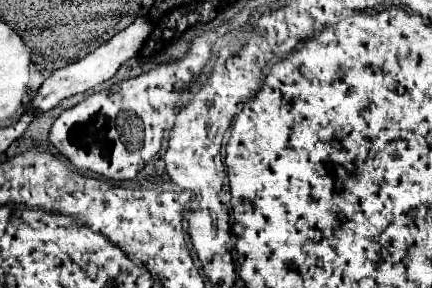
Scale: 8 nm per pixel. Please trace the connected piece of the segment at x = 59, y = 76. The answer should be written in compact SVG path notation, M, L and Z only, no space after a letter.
M137 18L131 26L127 26L127 28L121 30L119 34L115 34L109 42L101 44L95 52L87 54L85 58L81 58L81 60L77 60L77 62L73 62L73 64L69 64L69 66L65 66L65 68L55 70L55 72L43 82L43 86L39 88L39 92L31 98L29 110L33 110L35 114L47 112L47 110L55 108L61 100L65 100L65 98L69 98L69 96L73 96L73 94L83 94L83 92L87 92L87 90L91 90L91 88L95 88L95 86L99 86L99 84L111 80L123 62L127 62L129 58L135 58L135 56L139 54L139 50L141 50L141 46L145 44L149 32L151 32L151 22L149 22L147 18Z

